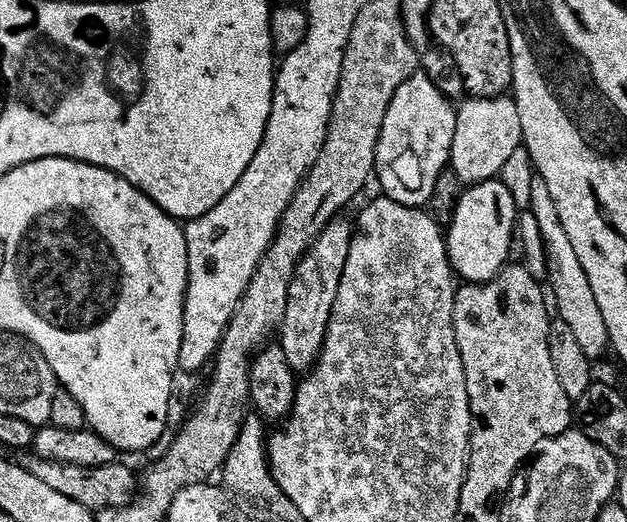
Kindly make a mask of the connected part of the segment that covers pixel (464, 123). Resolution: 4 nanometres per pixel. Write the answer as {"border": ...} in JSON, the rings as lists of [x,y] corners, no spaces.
{"border":[[[498,95],[496,99],[466,100],[467,104],[457,111],[457,129],[453,133],[450,170],[464,185],[487,183],[502,176],[507,162],[523,147],[521,113],[517,113],[514,98]]]}

